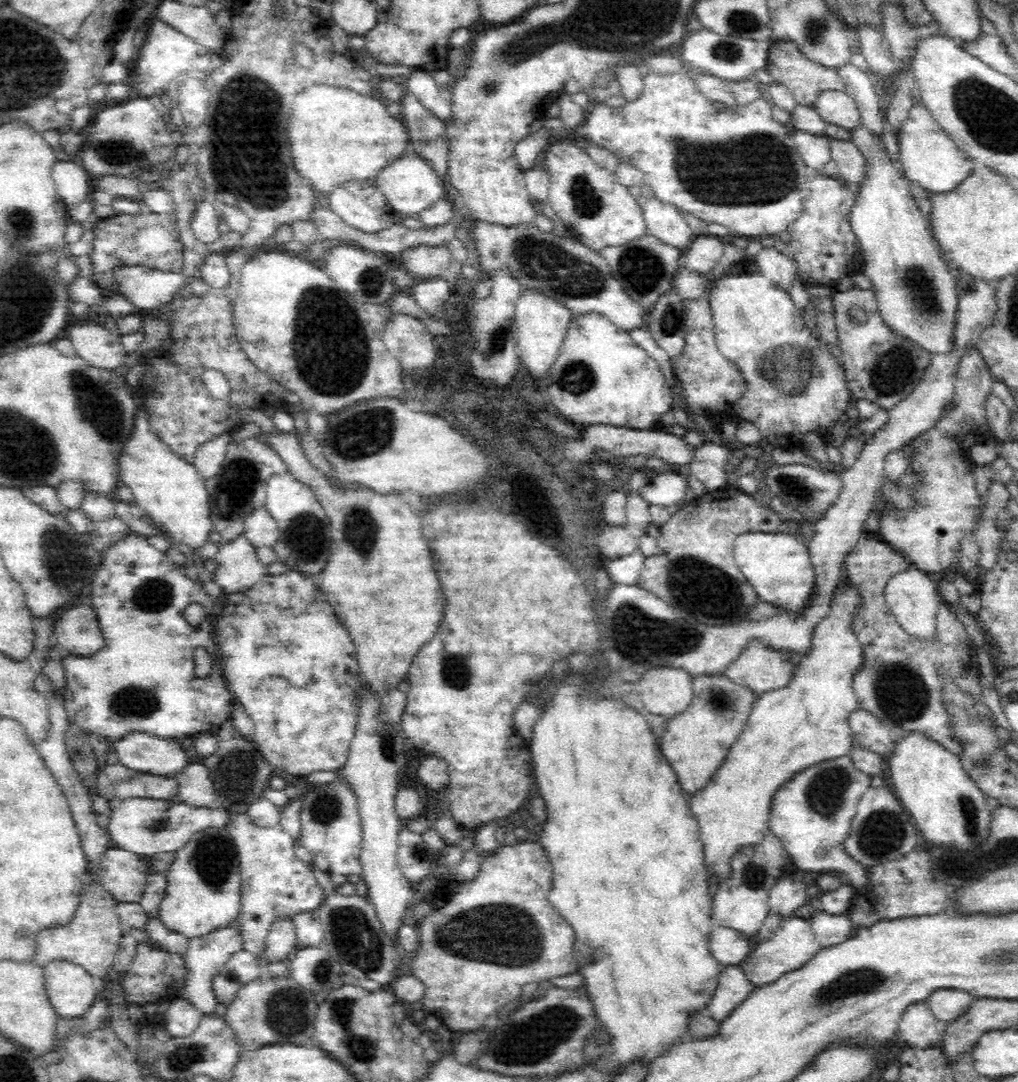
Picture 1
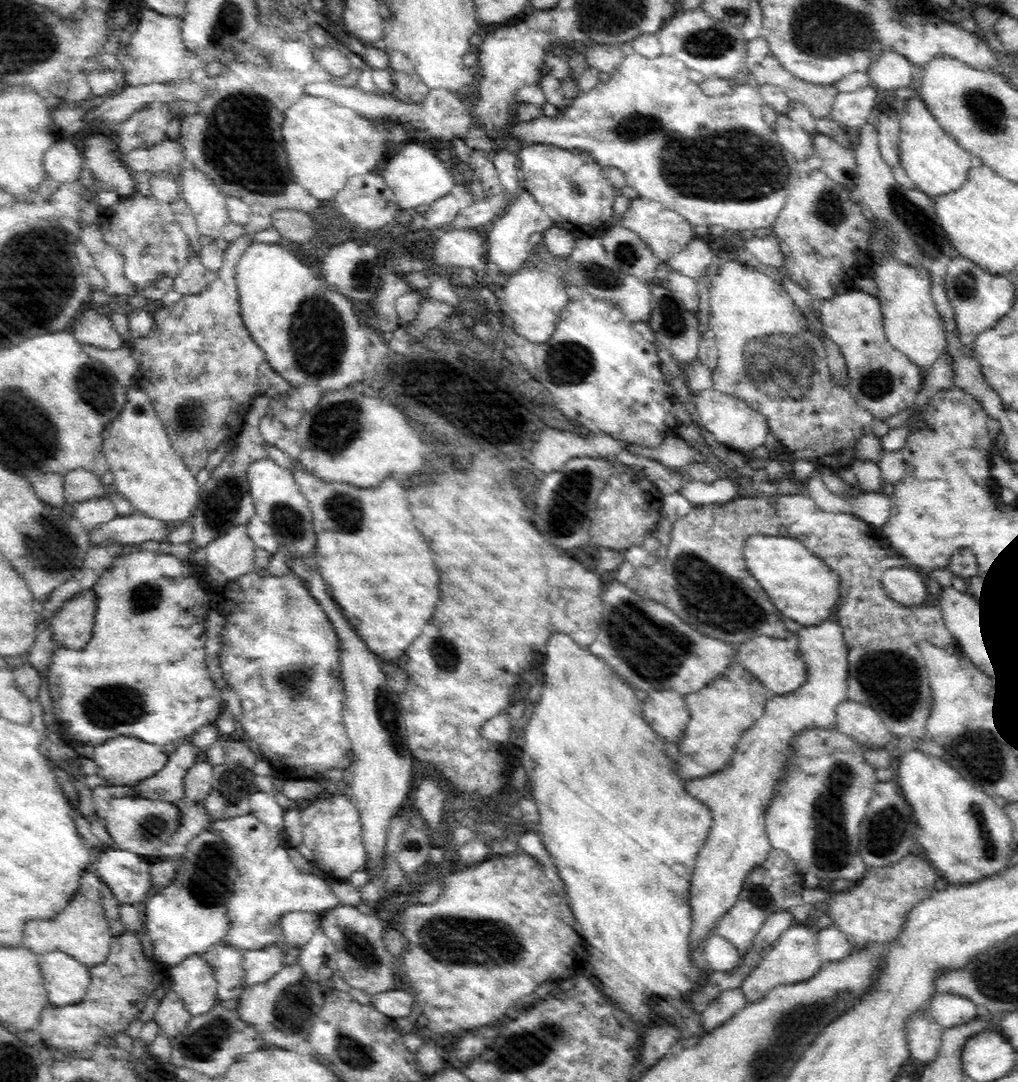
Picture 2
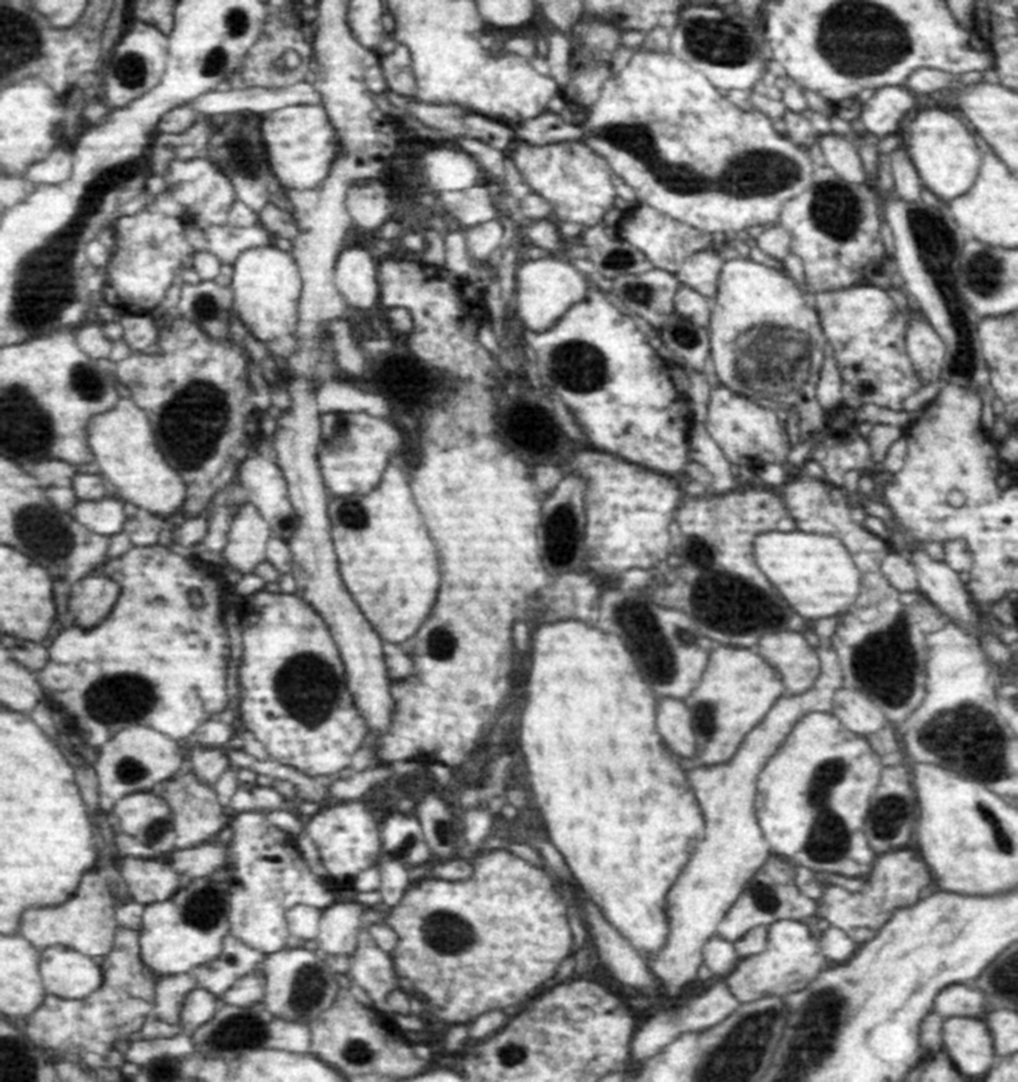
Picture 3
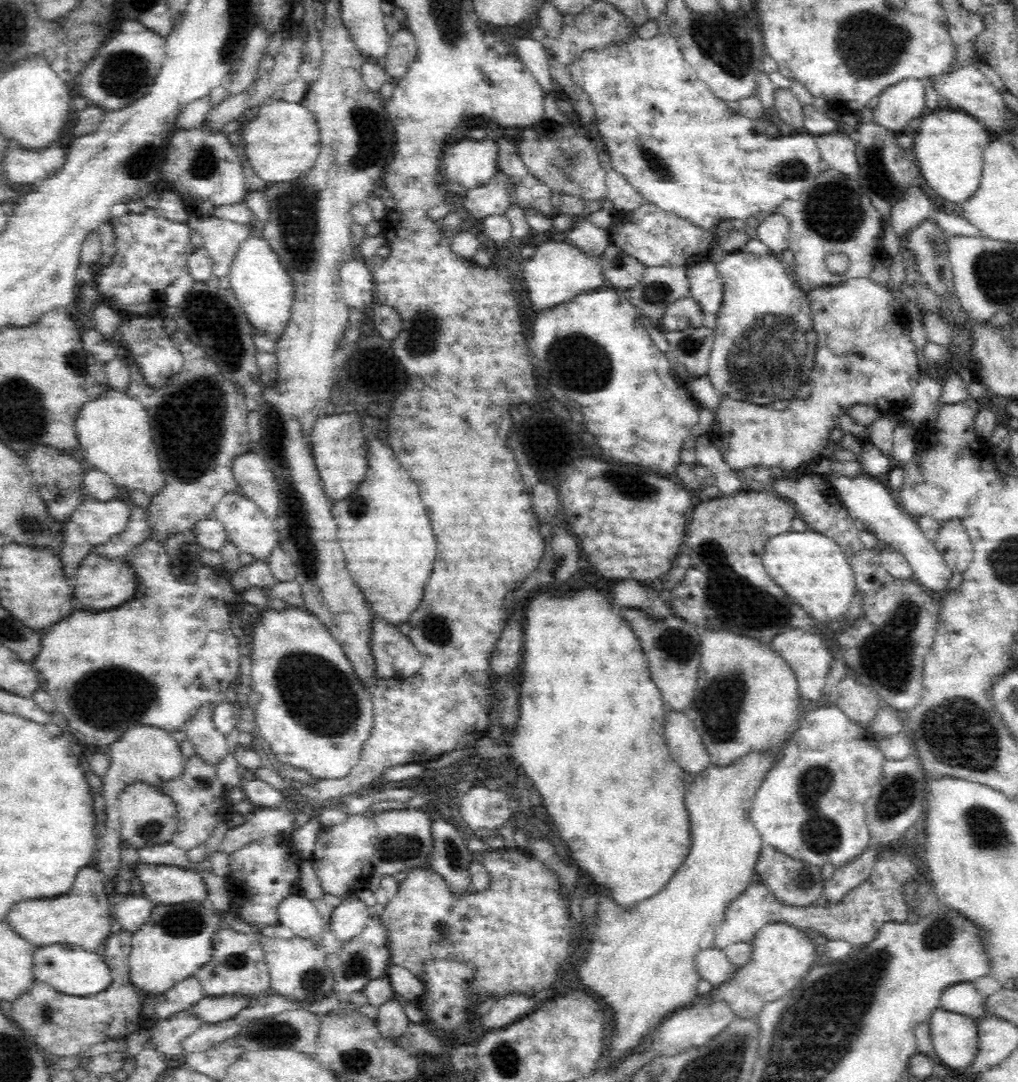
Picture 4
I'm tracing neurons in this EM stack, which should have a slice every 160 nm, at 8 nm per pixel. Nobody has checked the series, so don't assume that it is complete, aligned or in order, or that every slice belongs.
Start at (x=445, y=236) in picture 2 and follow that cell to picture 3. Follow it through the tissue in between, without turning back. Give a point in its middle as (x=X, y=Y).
(x=485, y=237)

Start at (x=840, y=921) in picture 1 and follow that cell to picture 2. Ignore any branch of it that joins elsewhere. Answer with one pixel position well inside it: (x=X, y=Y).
(x=834, y=946)

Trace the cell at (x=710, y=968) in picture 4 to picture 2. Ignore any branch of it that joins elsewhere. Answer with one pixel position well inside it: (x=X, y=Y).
(x=721, y=956)

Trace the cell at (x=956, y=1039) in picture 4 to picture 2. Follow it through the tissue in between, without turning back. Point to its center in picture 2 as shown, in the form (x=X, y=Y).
(x=984, y=1056)

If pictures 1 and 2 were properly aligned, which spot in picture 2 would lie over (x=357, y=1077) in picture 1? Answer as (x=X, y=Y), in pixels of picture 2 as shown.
(x=353, y=1081)

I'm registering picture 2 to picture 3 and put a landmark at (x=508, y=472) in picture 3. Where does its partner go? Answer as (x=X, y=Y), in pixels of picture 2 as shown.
(x=501, y=466)

